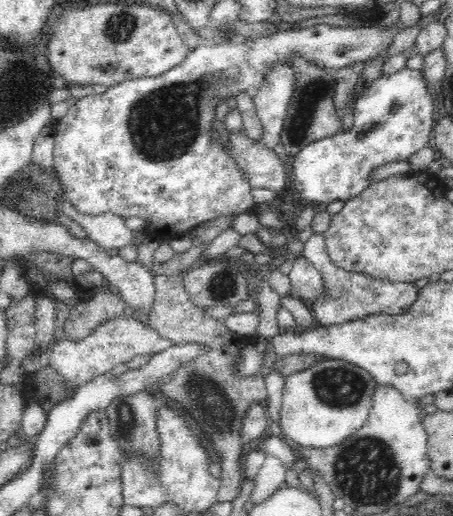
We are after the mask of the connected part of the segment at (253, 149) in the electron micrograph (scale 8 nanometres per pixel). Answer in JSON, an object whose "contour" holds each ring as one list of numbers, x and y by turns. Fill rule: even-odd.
{"contour":[[244,130,240,137,230,133,229,138,234,139,235,144,229,155,246,176,250,187,264,188,275,193,283,190,287,180,284,161,272,149,260,146,260,143,253,142,243,135]]}

